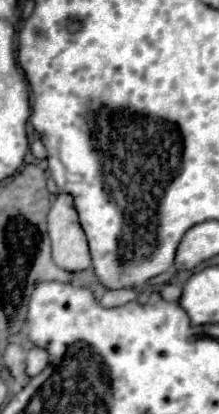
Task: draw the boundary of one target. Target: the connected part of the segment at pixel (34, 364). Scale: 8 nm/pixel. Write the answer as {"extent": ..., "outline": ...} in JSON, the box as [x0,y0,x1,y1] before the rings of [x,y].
{"extent":[26,347,48,377],"outline":[[[32,347],[28,351],[28,359],[26,359],[26,373],[28,373],[28,377],[34,377],[40,371],[44,371],[46,365],[48,365],[48,351],[44,351],[42,347]]]}

